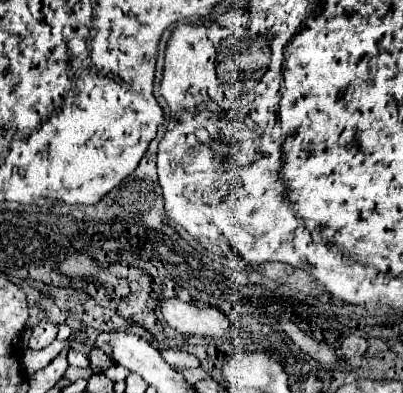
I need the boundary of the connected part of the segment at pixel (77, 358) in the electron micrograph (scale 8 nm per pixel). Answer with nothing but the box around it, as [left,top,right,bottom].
[68,349,90,367]

